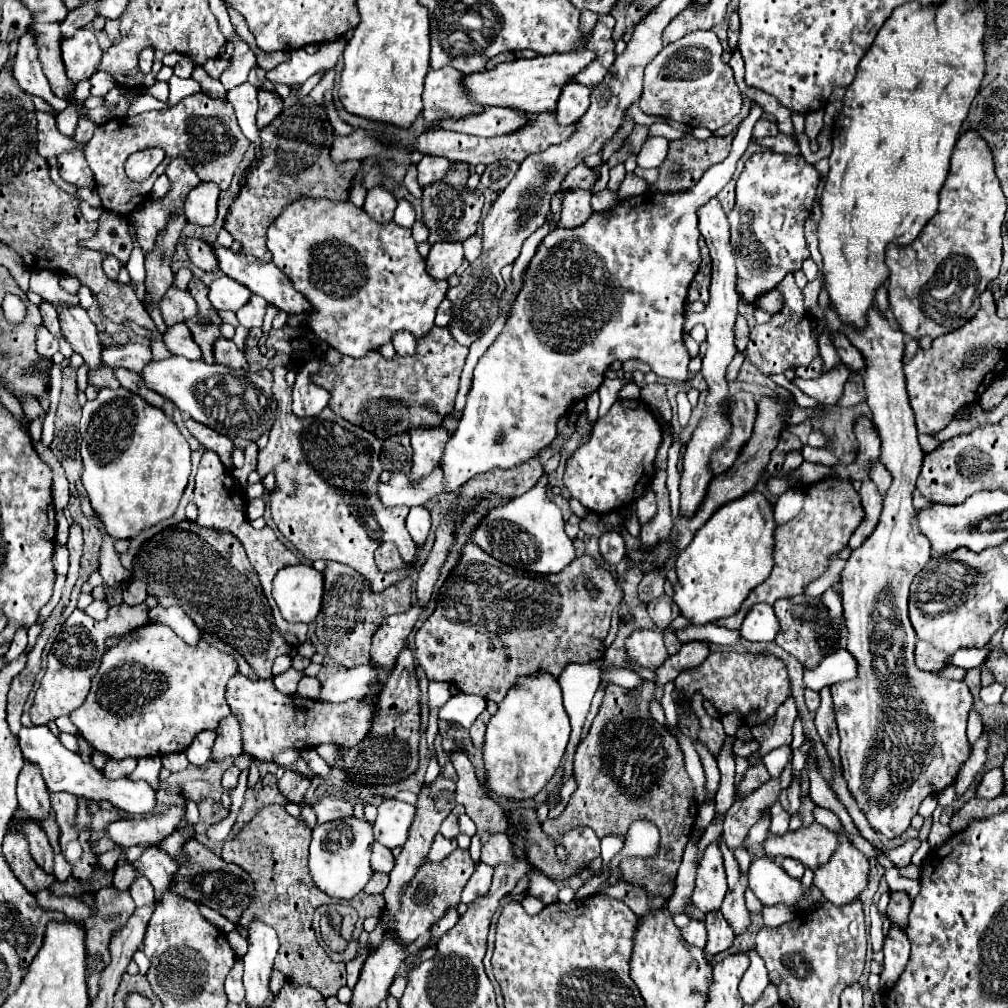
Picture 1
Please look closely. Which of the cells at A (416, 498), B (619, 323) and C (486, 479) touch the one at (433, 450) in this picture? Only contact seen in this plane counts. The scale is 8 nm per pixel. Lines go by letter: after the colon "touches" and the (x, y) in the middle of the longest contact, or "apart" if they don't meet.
A: touches (421, 476)
B: touches (444, 449)
C: apart

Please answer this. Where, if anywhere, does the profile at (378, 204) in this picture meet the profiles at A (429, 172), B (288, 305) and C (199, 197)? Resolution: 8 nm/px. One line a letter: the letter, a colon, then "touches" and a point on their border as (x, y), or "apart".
A: apart
B: apart
C: apart

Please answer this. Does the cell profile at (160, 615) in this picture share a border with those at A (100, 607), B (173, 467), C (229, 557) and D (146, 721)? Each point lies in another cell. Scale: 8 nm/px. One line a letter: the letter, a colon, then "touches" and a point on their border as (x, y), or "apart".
A: apart
B: apart
C: touches (186, 614)
D: touches (176, 633)

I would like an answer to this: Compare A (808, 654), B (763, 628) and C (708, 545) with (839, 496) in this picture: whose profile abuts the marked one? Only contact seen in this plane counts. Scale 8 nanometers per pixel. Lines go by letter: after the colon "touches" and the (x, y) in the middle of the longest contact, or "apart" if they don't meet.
A: touches (787, 598)
B: touches (750, 609)
C: touches (757, 584)

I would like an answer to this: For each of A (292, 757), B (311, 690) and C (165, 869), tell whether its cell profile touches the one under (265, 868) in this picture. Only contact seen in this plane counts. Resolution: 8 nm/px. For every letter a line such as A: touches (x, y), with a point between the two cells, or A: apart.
A: apart
B: apart
C: apart

